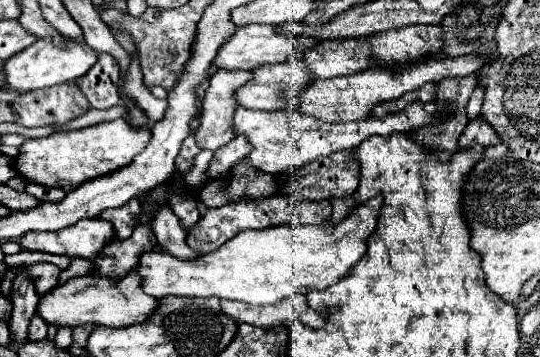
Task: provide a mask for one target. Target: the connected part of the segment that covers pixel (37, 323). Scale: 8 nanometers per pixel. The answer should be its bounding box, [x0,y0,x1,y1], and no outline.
[28,316,46,340]

